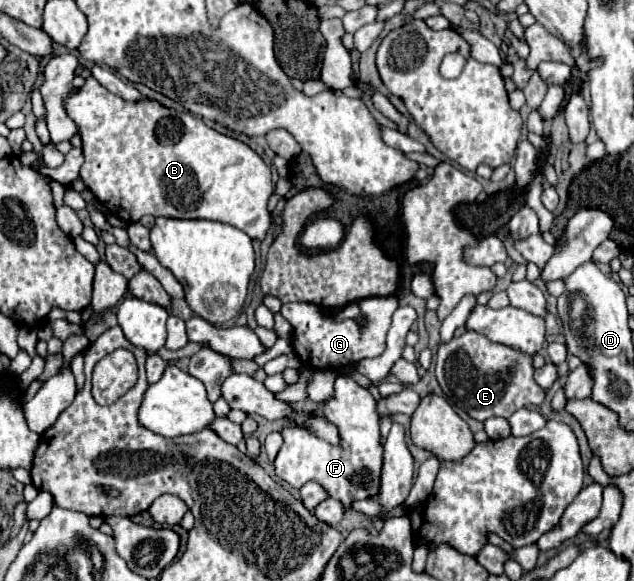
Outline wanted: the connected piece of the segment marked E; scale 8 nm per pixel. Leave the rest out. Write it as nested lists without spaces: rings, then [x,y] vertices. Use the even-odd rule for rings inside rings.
[[[467,331],[461,337],[439,345],[435,371],[447,399],[477,421],[485,421],[489,417],[507,419],[517,409],[527,405],[541,405],[545,399],[545,391],[541,391],[533,379],[531,355],[513,351],[505,345],[489,343],[489,339],[473,331]],[[471,365],[479,375],[471,375]]]

